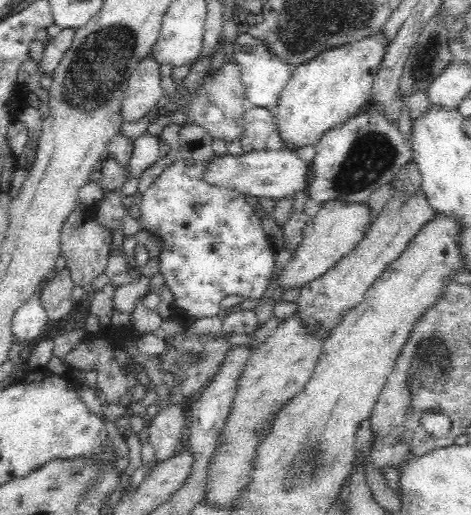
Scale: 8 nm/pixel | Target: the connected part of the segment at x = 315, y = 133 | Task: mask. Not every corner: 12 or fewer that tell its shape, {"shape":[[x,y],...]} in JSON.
{"shape":[[385,25],[296,66],[275,109],[315,145],[369,105]]}

